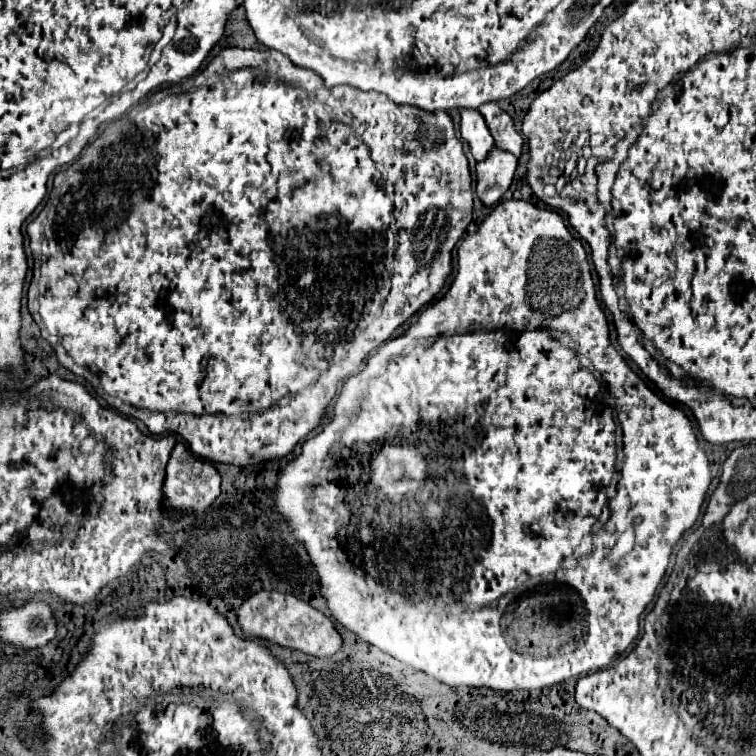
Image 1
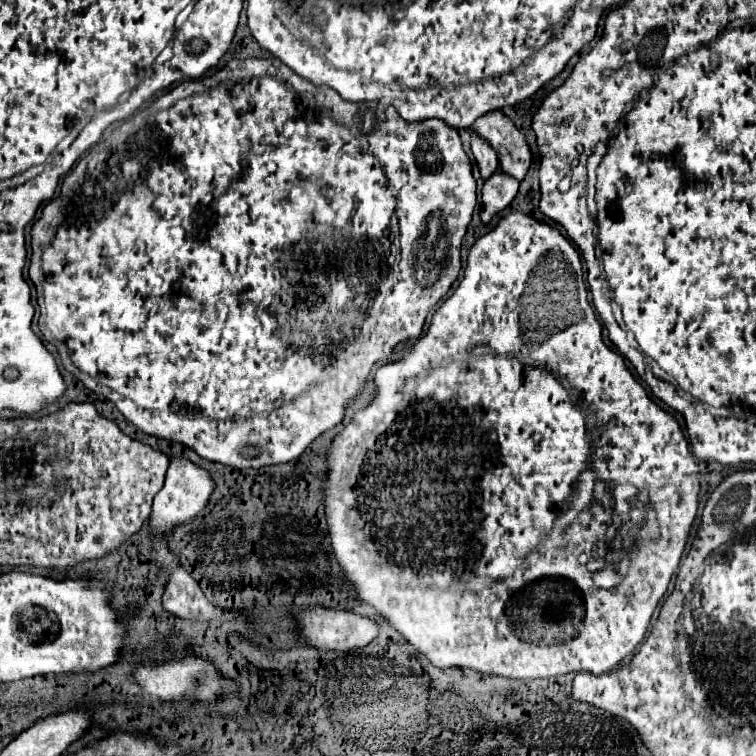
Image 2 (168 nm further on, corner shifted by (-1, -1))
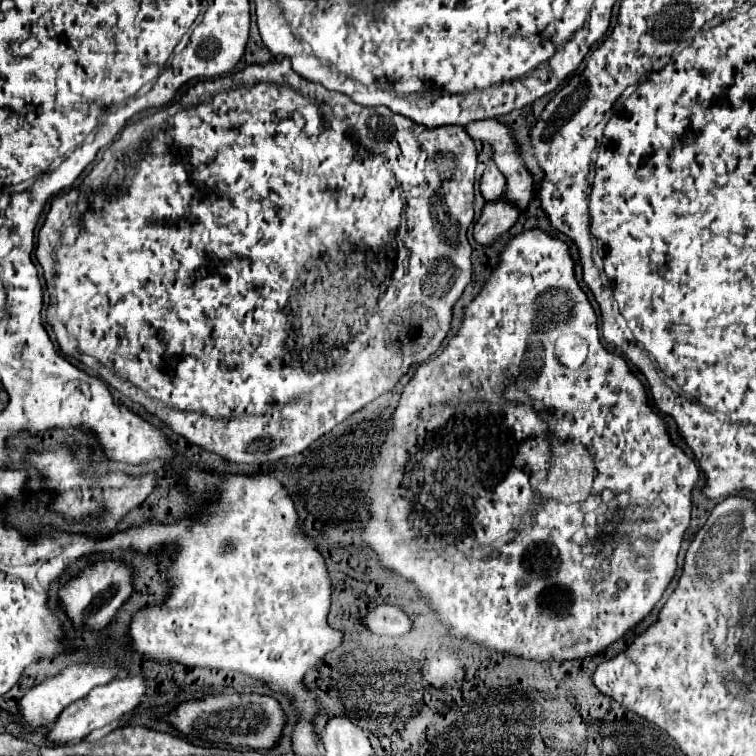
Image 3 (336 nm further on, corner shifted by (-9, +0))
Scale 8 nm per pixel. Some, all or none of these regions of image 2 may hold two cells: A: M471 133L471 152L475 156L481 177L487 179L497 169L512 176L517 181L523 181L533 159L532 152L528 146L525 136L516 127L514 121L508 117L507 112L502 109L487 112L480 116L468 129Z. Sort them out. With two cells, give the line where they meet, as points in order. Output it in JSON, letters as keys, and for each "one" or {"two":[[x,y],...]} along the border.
{"A":{"two":[[470,131],[472,130],[480,135],[492,148],[497,157],[499,168]]}}

